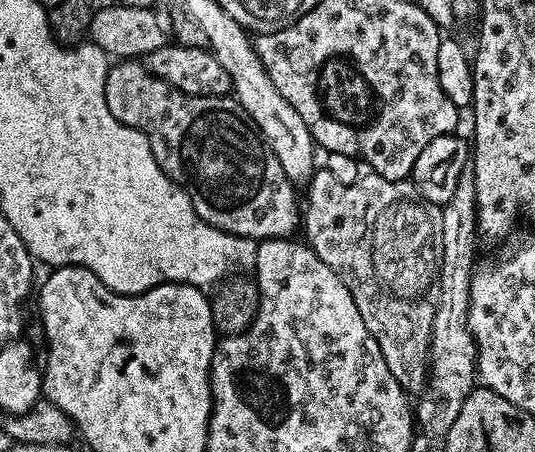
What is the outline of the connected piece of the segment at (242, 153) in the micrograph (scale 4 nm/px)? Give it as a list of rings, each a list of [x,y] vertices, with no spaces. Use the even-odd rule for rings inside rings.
[[[119,59],[114,62],[107,70],[107,78],[105,79],[105,103],[109,107],[109,111],[117,118],[121,124],[133,127],[137,131],[141,131],[149,139],[149,147],[153,151],[153,155],[157,159],[157,163],[161,167],[161,171],[165,171],[165,175],[173,182],[180,185],[187,193],[187,200],[193,203],[193,207],[197,211],[197,215],[201,219],[205,219],[205,223],[209,223],[213,227],[217,227],[221,231],[231,233],[235,237],[250,237],[252,241],[258,243],[268,239],[287,239],[292,236],[291,233],[301,221],[301,205],[295,202],[296,186],[285,175],[285,171],[281,167],[281,163],[277,159],[277,155],[273,155],[273,151],[267,142],[263,139],[258,127],[253,123],[250,115],[242,109],[239,102],[234,96],[226,97],[194,97],[188,93],[183,93],[177,87],[173,87],[169,83],[165,83],[159,77],[155,77],[148,71],[146,64],[139,59]]]

